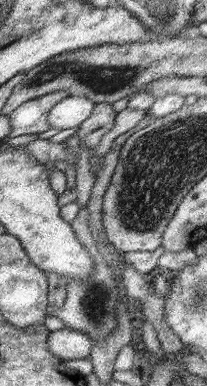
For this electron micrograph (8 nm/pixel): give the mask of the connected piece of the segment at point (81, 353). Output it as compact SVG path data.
M69 328L50 331L47 349L60 361L85 359L89 357L94 341L88 335Z

